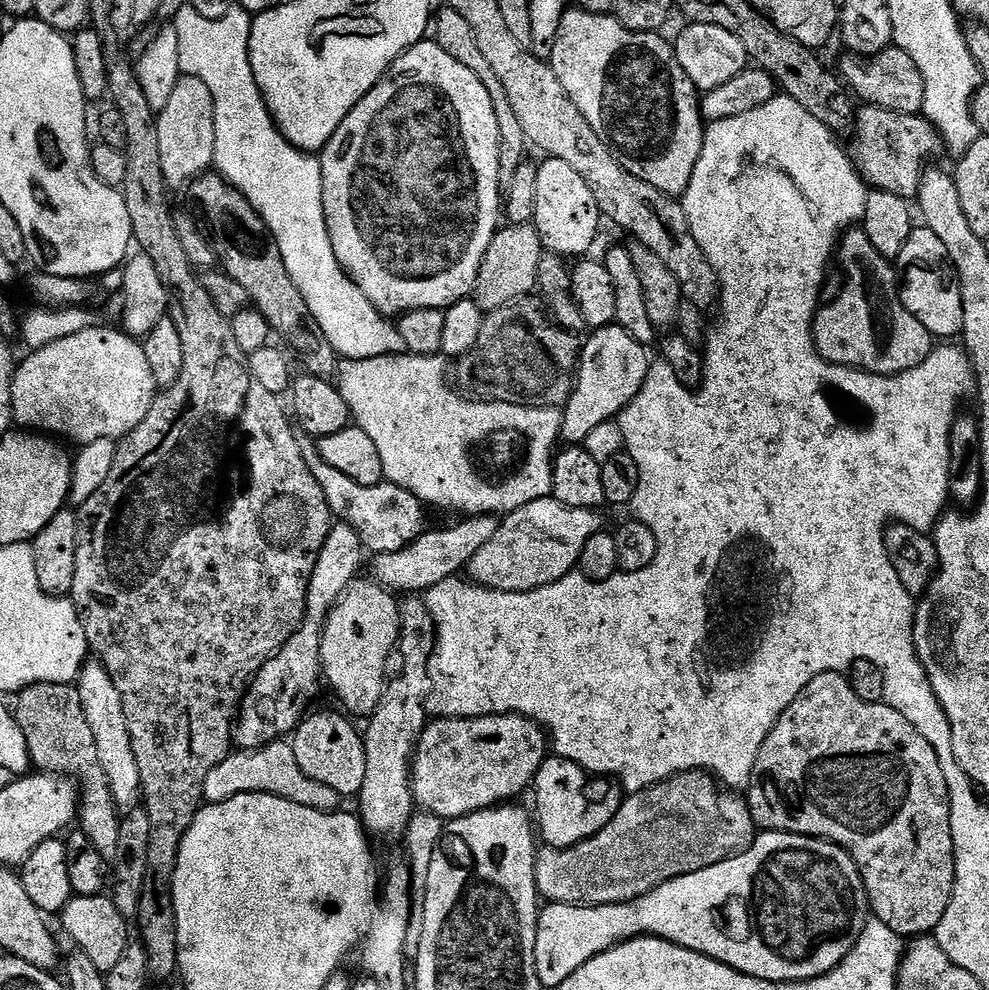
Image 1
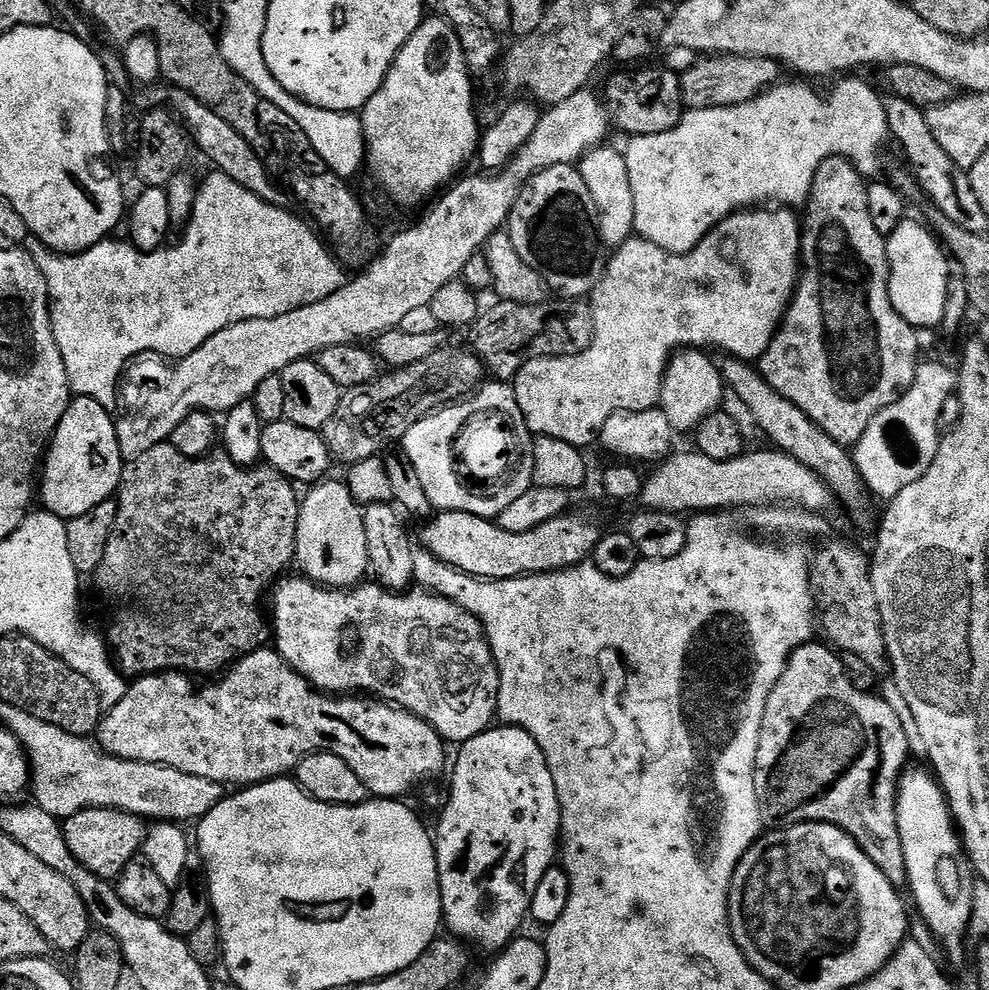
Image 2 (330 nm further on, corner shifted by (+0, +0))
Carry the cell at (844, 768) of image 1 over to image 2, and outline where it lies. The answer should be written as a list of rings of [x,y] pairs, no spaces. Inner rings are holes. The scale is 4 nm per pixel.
[[[816,643],[804,644],[788,658],[786,670],[782,678],[778,678],[778,686],[770,690],[770,698],[766,702],[766,714],[762,714],[762,730],[758,738],[758,754],[756,755],[756,793],[758,794],[760,819],[763,827],[768,830],[793,828],[795,824],[832,824],[843,830],[850,838],[854,838],[854,842],[867,854],[870,862],[874,862],[874,866],[878,866],[878,870],[886,874],[888,881],[897,890],[903,889],[908,883],[908,871],[906,870],[906,858],[902,854],[902,838],[898,830],[896,794],[900,790],[900,777],[909,767],[908,760],[910,761],[906,730],[902,730],[902,722],[898,722],[898,714],[890,710],[883,695],[858,690],[846,674],[843,659],[827,643]]]

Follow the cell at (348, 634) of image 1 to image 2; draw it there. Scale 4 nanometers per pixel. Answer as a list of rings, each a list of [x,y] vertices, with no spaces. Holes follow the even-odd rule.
[[[332,479],[309,487],[308,497],[300,500],[294,564],[307,579],[324,588],[355,588],[370,572],[364,513],[350,494],[347,483],[340,481],[339,484]]]

